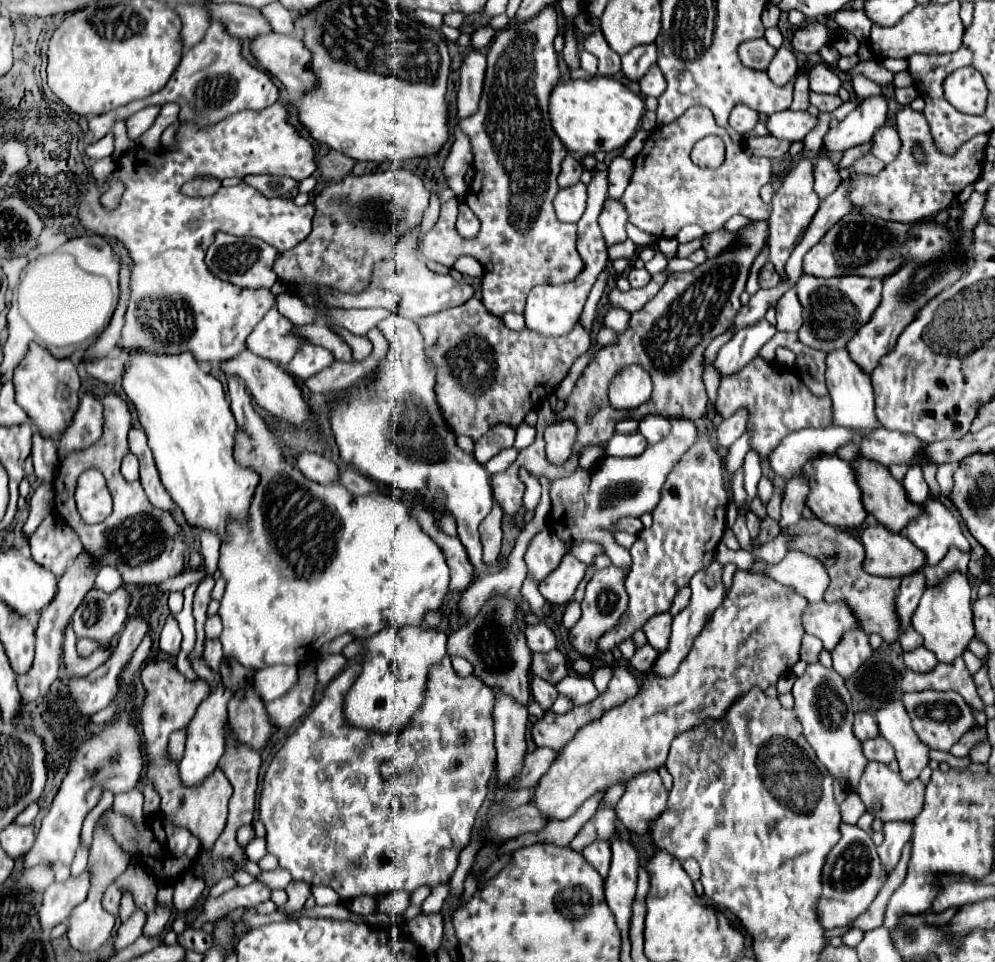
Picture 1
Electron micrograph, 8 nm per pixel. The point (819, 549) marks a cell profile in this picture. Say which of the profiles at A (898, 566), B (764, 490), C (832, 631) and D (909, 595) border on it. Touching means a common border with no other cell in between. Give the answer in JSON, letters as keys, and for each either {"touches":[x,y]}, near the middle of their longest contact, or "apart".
{"A":{"touches":[869,572]},"B":"apart","C":{"touches":[849,607]},"D":{"touches":[896,607]}}

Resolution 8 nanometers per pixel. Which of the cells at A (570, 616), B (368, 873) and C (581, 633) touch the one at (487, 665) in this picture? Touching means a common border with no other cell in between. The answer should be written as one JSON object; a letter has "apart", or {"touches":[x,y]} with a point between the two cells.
{"A":"apart","B":{"touches":[483,682]},"C":"apart"}

